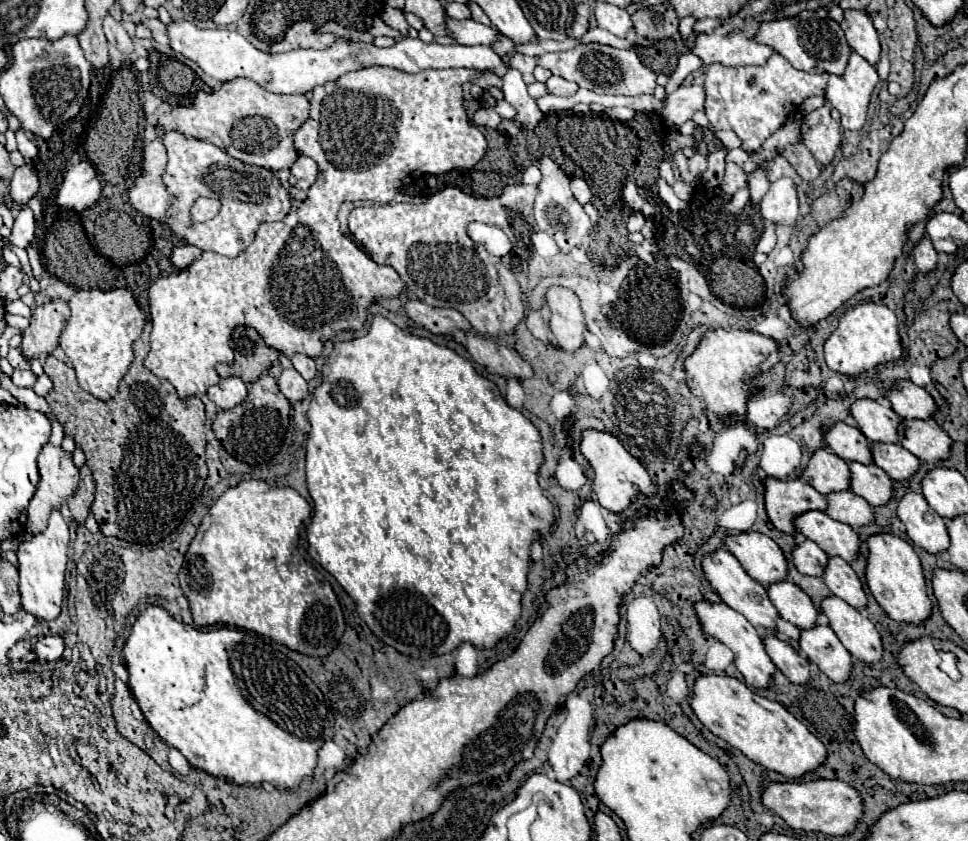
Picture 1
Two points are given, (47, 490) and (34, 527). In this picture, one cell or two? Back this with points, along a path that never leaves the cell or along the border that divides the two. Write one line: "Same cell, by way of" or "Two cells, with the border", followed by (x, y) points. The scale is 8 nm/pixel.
Same cell, by way of (40, 509)

